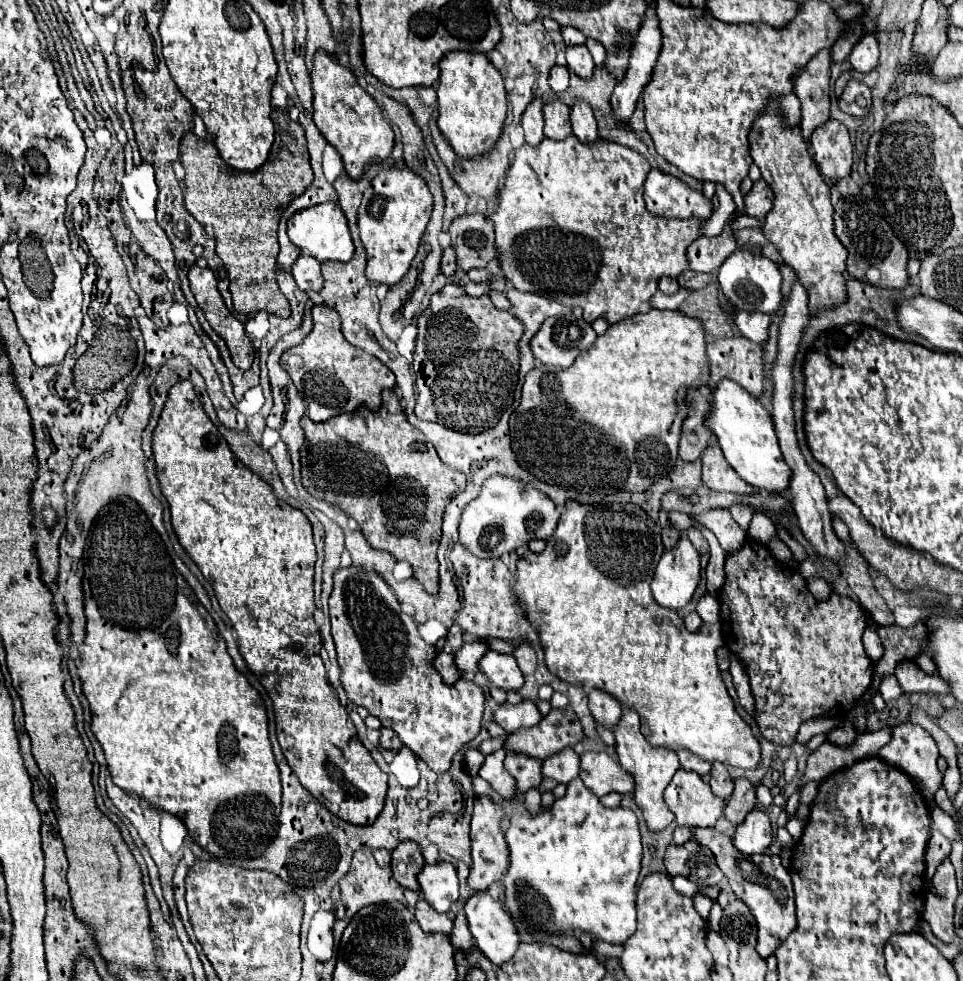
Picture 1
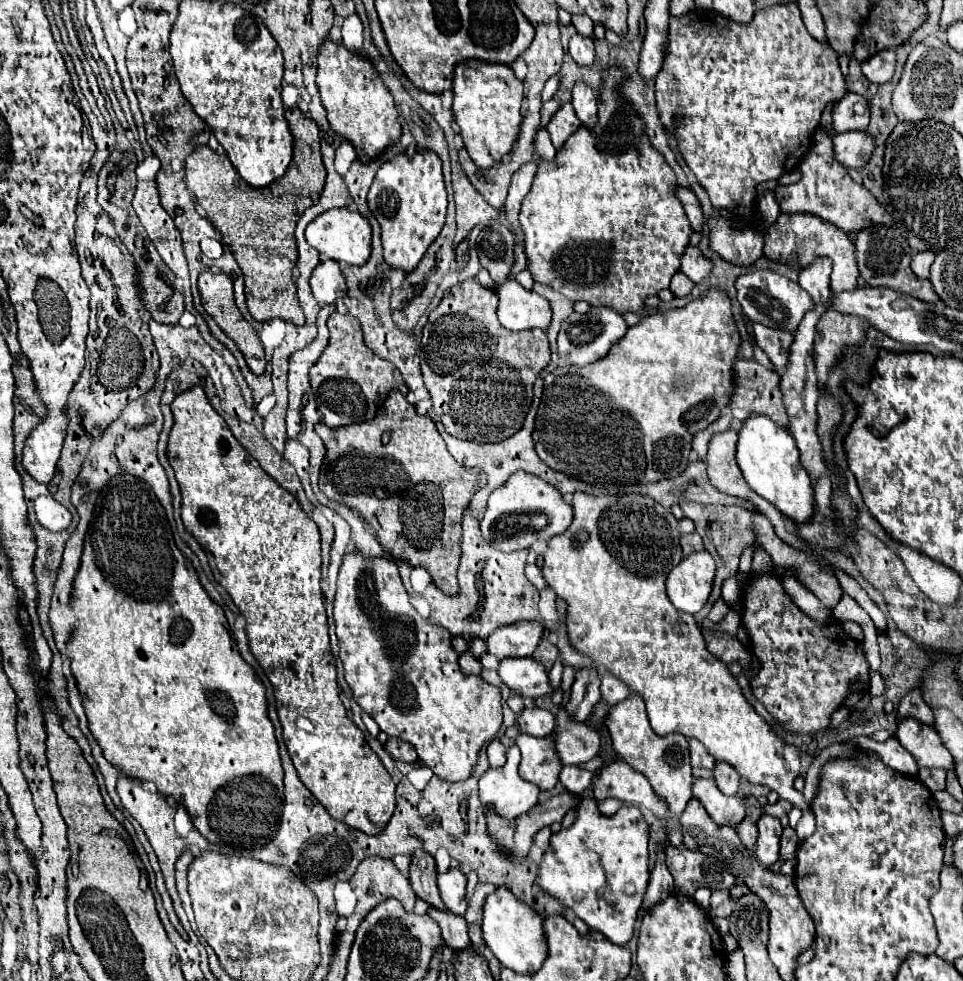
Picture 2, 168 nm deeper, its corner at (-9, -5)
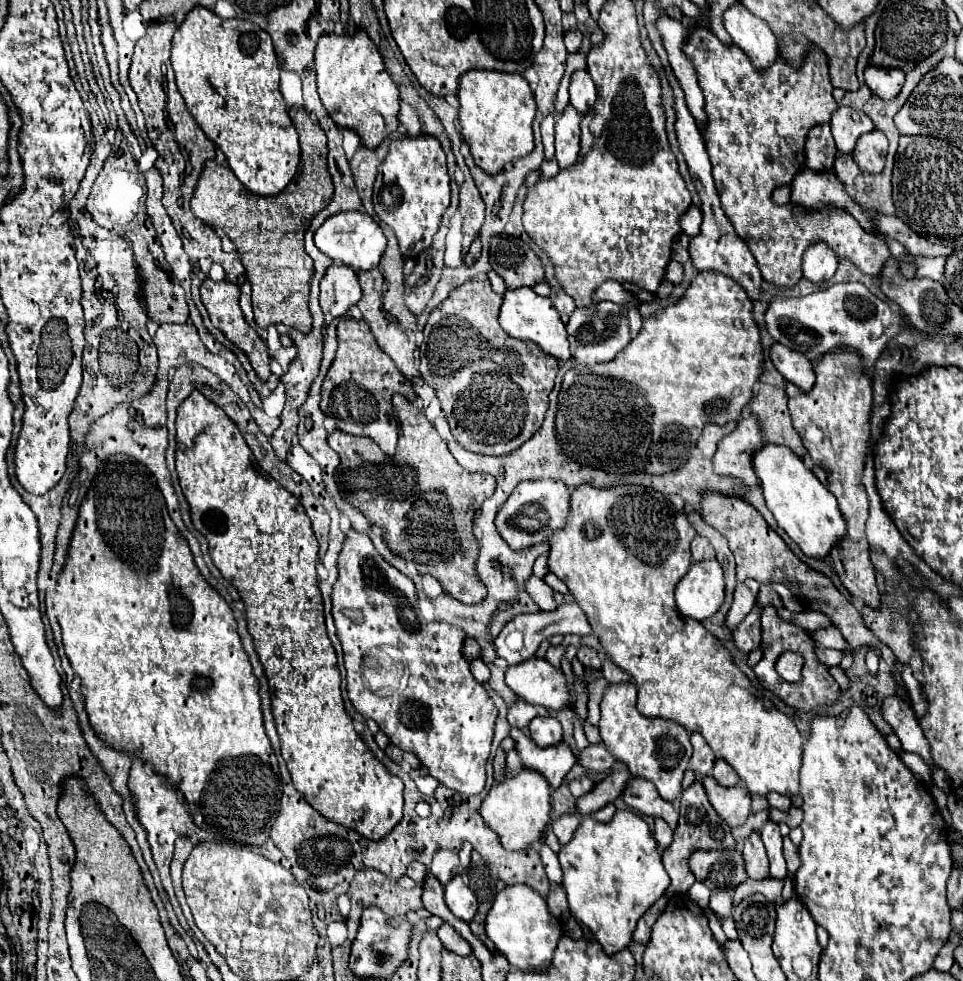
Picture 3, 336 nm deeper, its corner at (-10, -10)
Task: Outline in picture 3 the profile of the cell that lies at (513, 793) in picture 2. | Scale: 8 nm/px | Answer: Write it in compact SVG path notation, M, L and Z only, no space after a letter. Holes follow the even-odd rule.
M521 768L517 776L507 774L503 782L493 782L487 798L481 806L481 816L487 826L497 832L505 850L527 850L533 842L541 840L551 818L551 790L541 774L531 768Z

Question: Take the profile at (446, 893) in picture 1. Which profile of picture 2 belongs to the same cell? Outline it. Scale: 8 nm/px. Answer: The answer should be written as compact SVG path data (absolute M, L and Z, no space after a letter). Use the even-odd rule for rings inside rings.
M450 869L446 873L438 875L438 889L440 889L440 897L446 905L446 909L454 915L464 915L466 911L466 899L464 899L464 891L466 891L466 875L460 869Z

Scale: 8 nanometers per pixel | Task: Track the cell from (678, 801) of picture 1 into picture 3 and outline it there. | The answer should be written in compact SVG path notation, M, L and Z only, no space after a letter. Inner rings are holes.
M707 774L703 776L703 786L713 808L729 826L741 826L747 820L751 814L751 794L743 784L725 788L711 774Z

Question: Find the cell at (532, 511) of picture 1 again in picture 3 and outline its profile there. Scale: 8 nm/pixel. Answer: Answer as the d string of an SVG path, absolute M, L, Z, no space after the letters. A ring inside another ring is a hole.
M557 480L521 482L497 514L499 534L503 534L503 540L509 542L513 550L523 550L545 542L555 530L565 526L569 512L569 494L569 488Z

